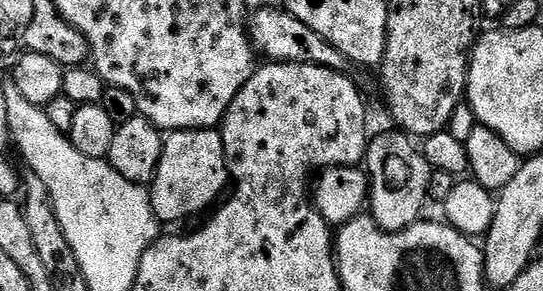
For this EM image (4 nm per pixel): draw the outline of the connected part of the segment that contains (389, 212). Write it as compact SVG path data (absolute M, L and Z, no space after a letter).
M390 129L391 131L383 131L380 133L379 136L372 138L370 142L367 144L367 157L365 160L365 167L366 170L369 172L369 214L372 219L374 219L377 226L382 229L382 231L403 231L405 230L409 225L413 225L414 223L420 222L421 216L419 215L423 211L423 206L426 205L426 203L429 203L429 192L431 189L431 173L432 173L432 165L428 161L426 154L422 150L419 151L417 148L414 147L412 140L408 138L404 132L398 130L398 129Z

